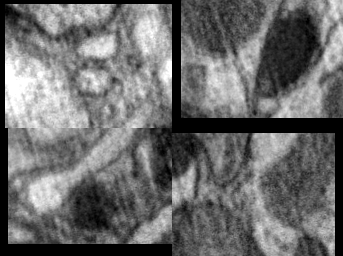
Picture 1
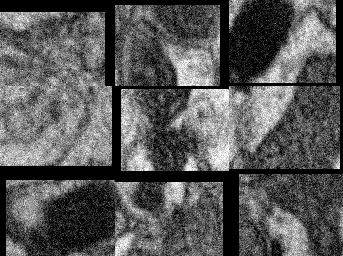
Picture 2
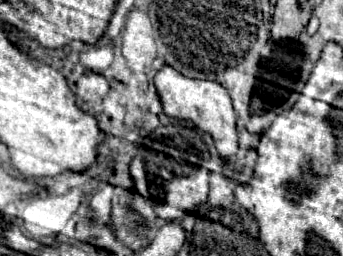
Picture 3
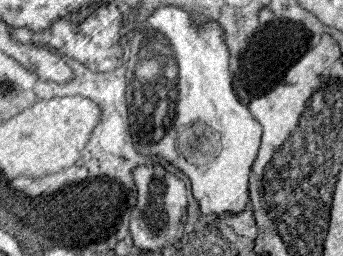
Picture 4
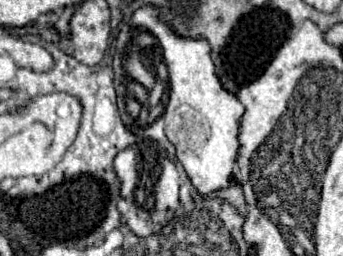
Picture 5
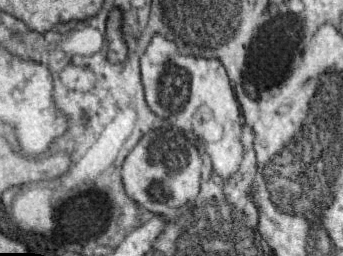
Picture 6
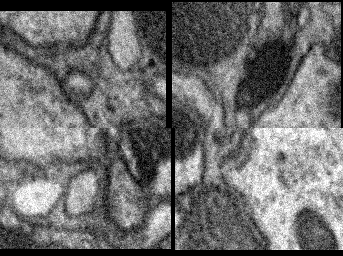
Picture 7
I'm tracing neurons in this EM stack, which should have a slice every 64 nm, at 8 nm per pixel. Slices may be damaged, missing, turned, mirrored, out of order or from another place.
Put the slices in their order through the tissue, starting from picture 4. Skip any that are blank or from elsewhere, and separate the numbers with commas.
4, 5, 2, 6, 1, 3, 7

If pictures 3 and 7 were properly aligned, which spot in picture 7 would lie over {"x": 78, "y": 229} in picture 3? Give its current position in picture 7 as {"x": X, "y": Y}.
{"x": 69, "y": 210}

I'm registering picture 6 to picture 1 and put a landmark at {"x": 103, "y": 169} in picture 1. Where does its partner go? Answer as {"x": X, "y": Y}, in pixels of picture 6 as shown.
{"x": 91, "y": 182}

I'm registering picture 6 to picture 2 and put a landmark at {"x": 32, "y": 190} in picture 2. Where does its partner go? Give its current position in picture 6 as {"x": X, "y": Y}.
{"x": 34, "y": 188}

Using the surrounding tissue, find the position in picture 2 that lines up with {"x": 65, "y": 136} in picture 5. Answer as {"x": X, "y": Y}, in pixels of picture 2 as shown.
{"x": 75, "y": 126}

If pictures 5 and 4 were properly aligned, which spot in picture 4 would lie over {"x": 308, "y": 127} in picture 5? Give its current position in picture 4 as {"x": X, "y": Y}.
{"x": 318, "y": 144}

